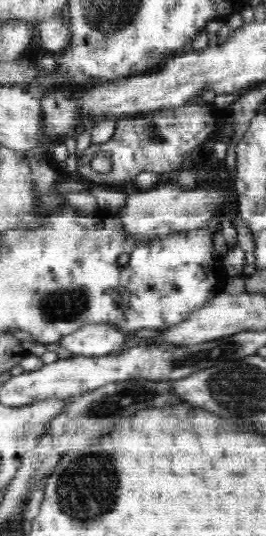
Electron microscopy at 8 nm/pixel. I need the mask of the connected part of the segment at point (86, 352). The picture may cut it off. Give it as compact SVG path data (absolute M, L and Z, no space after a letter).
M110 324L87 325L64 336L59 341L59 346L69 350L73 356L105 356L121 349L126 335L121 329Z

